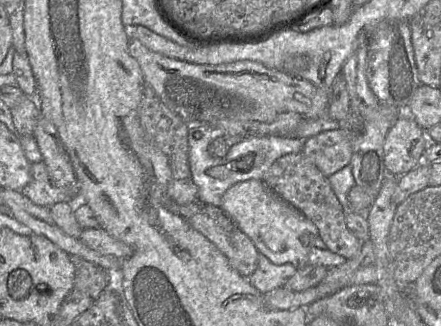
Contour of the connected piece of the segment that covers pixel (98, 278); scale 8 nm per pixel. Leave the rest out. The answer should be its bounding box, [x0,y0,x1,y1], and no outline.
[69,255,108,301]

